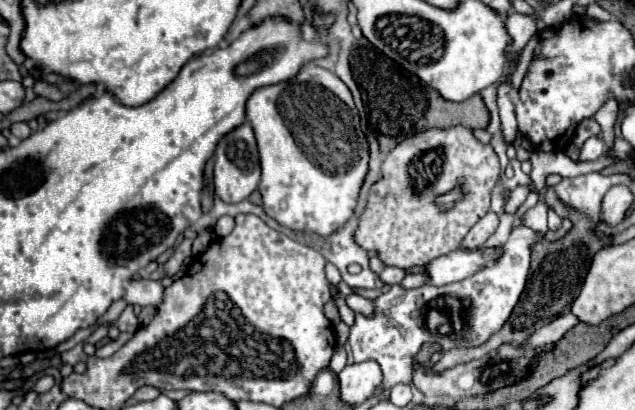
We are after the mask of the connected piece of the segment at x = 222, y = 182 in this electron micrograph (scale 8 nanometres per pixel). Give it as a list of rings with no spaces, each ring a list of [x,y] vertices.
[[[248,122],[240,124],[232,132],[228,132],[216,146],[214,152],[214,192],[222,202],[242,202],[246,200],[260,182],[260,162],[254,142],[254,132]]]

